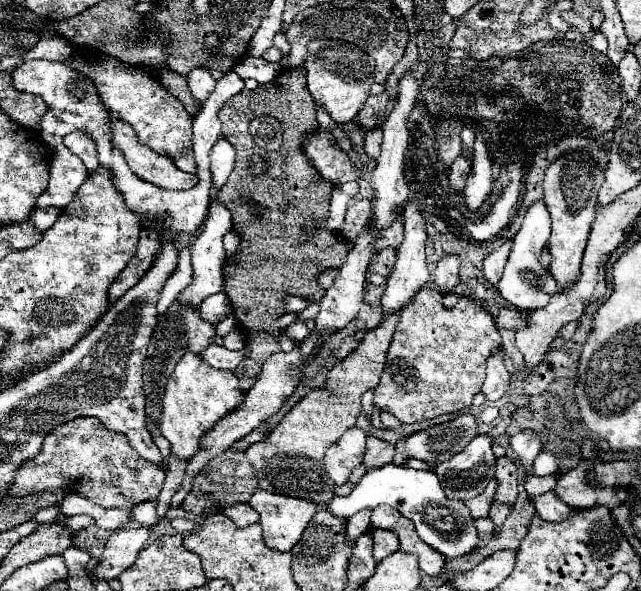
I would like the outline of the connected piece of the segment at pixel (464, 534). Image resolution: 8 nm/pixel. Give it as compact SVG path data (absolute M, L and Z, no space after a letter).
M393 463L369 469L363 475L363 479L355 485L351 495L331 499L331 503L327 503L327 509L335 517L349 519L363 509L377 509L379 505L395 507L403 517L411 519L415 523L417 535L445 557L453 559L453 557L467 555L477 545L475 521L471 519L469 509L463 505L463 501L451 503L445 497L443 487L439 485L439 479L433 471L417 471L417 469L409 469Z

